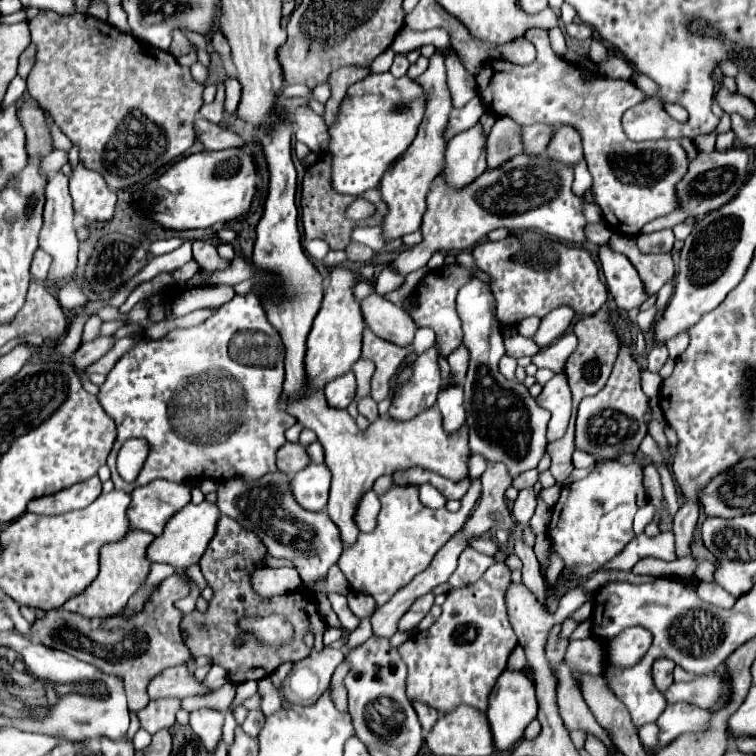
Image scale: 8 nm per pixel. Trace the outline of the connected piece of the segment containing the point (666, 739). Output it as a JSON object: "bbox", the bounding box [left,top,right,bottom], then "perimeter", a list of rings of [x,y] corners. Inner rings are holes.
{"bbox":[656,703,712,747],"perimeter":[[[674,703],[664,709],[664,713],[658,717],[656,725],[660,727],[660,747],[672,743],[676,737],[684,733],[704,733],[708,731],[712,711],[706,711],[702,707],[690,705],[690,703]]]}

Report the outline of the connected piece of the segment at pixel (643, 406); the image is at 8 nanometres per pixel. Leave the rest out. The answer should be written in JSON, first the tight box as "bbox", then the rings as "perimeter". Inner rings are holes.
{"bbox":[576,343,648,459],"perimeter":[[[622,343],[606,387],[594,397],[584,397],[578,405],[576,449],[588,451],[590,455],[596,455],[596,459],[614,459],[622,453],[634,453],[648,433],[648,413],[648,397],[640,387],[640,367],[630,357],[628,345]]]}

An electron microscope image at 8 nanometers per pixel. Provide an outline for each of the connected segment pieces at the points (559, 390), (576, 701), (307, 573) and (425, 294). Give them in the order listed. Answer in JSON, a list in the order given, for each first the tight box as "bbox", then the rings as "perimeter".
[{"bbox":[536,375,572,442],"perimeter":[[[554,375],[536,397],[538,405],[548,409],[551,419],[547,425],[546,437],[548,442],[553,442],[564,436],[572,412],[572,393],[566,381],[566,375]]]},{"bbox":[556,661,614,747],"perimeter":[[[560,661],[560,665],[556,667],[556,675],[558,675],[558,707],[560,707],[560,715],[566,727],[588,731],[596,735],[600,741],[604,741],[606,747],[612,747],[614,743],[610,735],[596,723],[594,715],[590,713],[588,705],[584,703],[582,693],[564,661]]]},{"bbox":[218,471,344,581],"perimeter":[[[274,471],[256,481],[232,477],[218,487],[218,507],[224,515],[236,519],[242,527],[256,533],[272,557],[290,559],[304,581],[318,581],[338,561],[344,551],[340,531],[326,513],[304,511],[292,495],[290,475]]]},{"bbox":[404,263,474,357],"perimeter":[[[458,263],[454,267],[442,265],[434,271],[428,271],[416,289],[416,303],[412,307],[404,307],[418,327],[434,329],[436,345],[438,345],[438,351],[442,357],[448,357],[454,349],[458,349],[462,345],[462,335],[458,331],[455,299],[460,285],[468,283],[468,279],[472,279],[472,277],[474,277],[474,273],[469,273],[469,268]]]}]

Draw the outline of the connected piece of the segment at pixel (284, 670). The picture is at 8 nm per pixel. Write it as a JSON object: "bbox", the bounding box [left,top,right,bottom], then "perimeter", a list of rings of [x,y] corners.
{"bbox":[270,661,292,687],"perimeter":[[[288,661],[288,663],[282,663],[272,675],[270,675],[270,679],[272,679],[272,683],[276,685],[276,687],[282,687],[282,683],[284,683],[284,679],[286,679],[286,675],[288,675],[288,671],[292,669],[292,661]]]}

